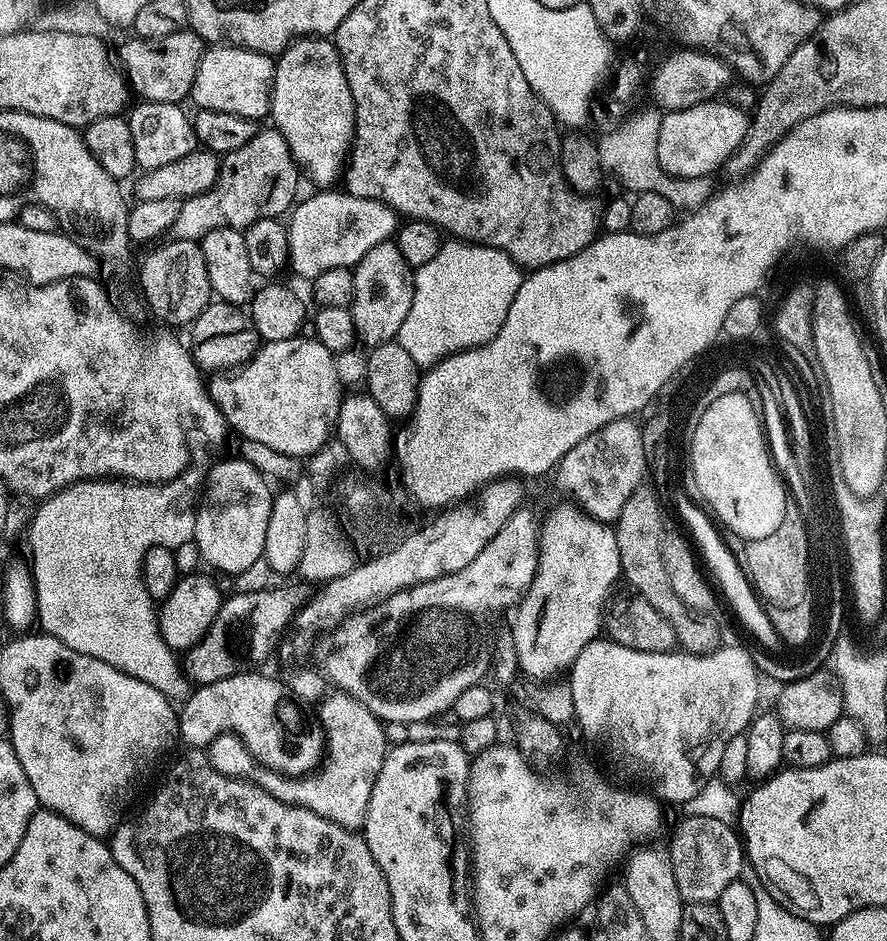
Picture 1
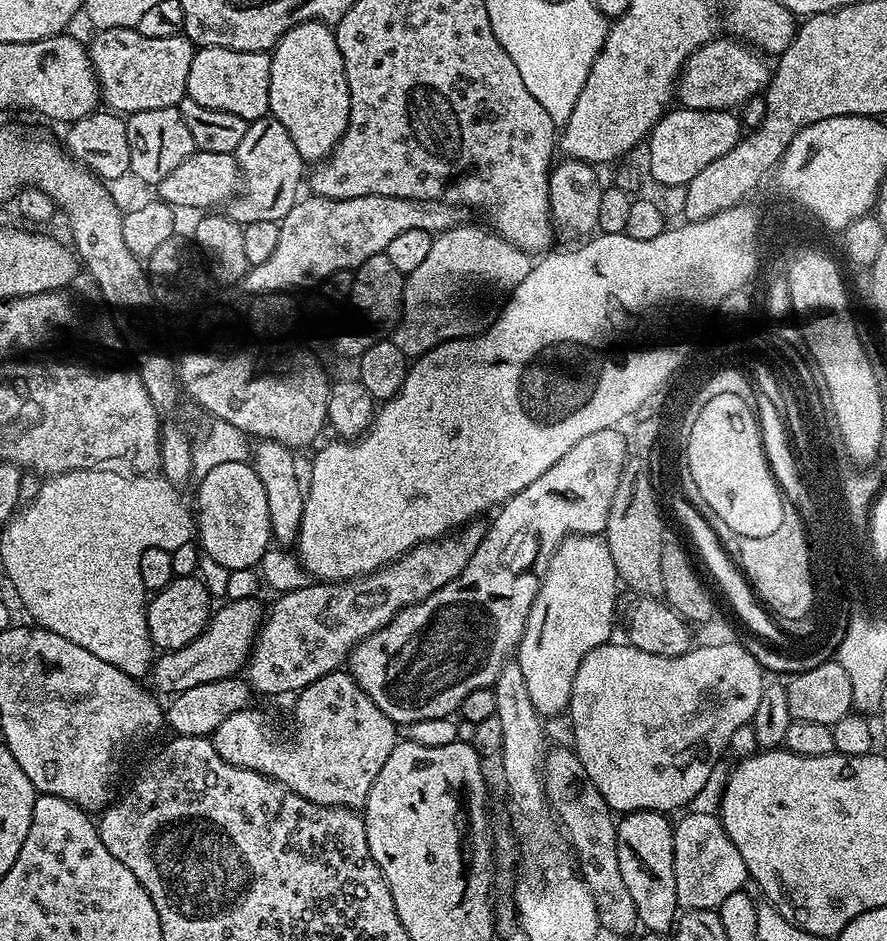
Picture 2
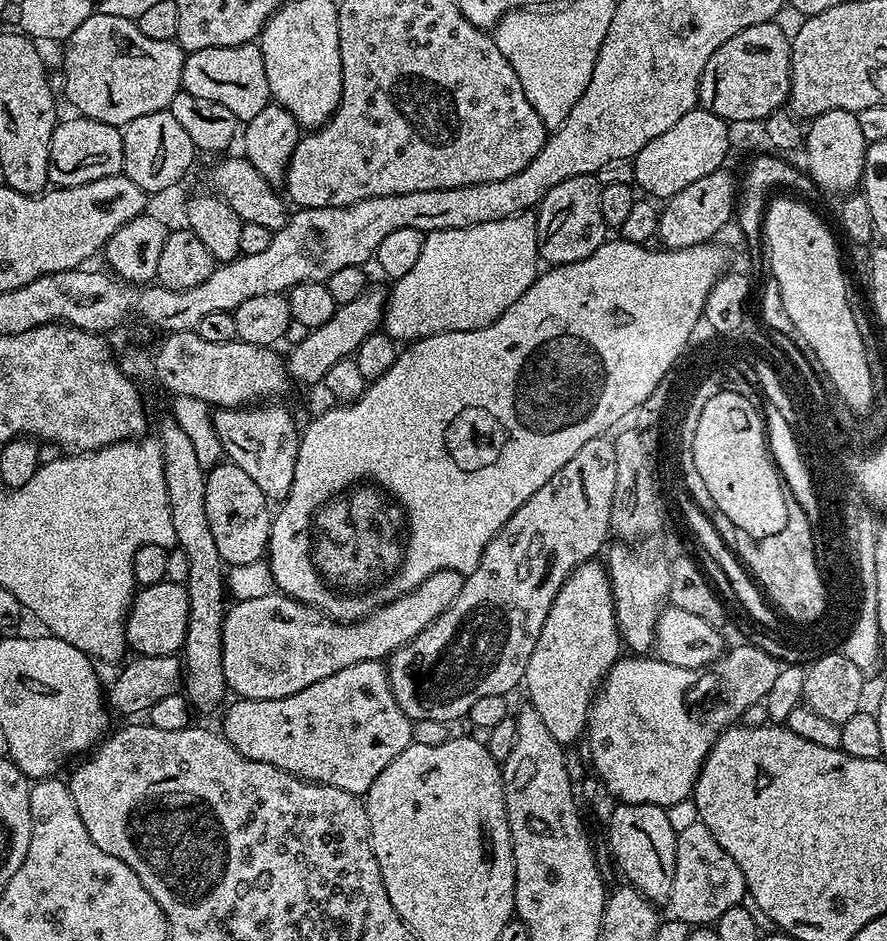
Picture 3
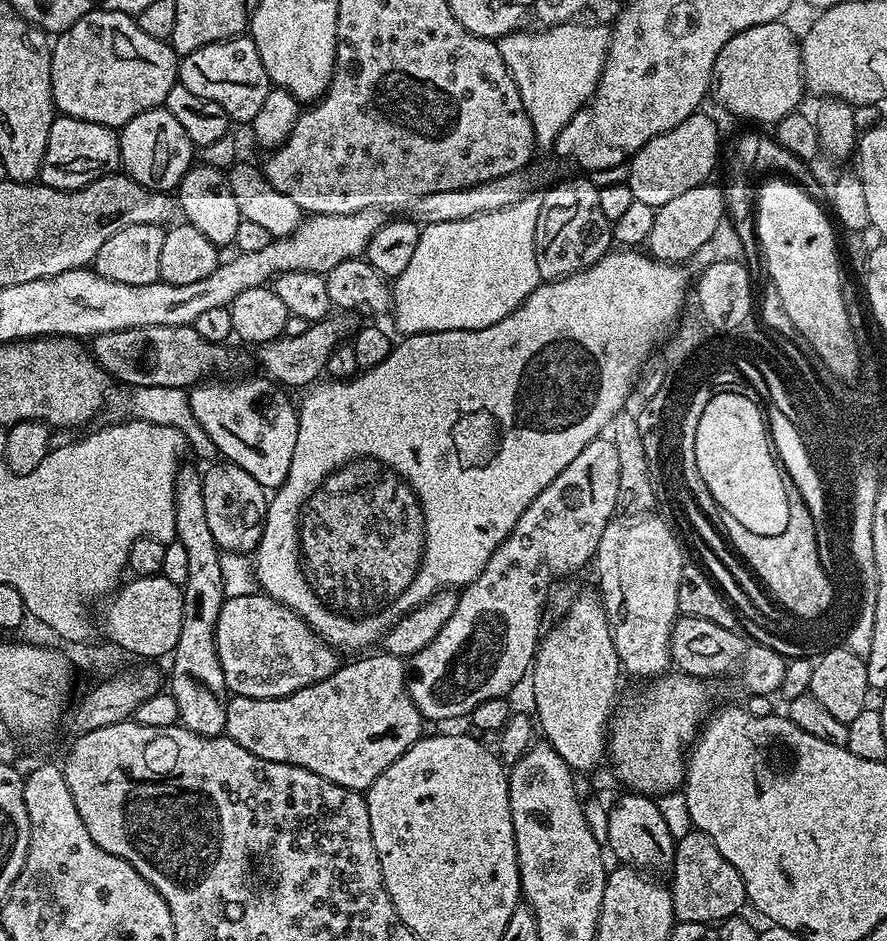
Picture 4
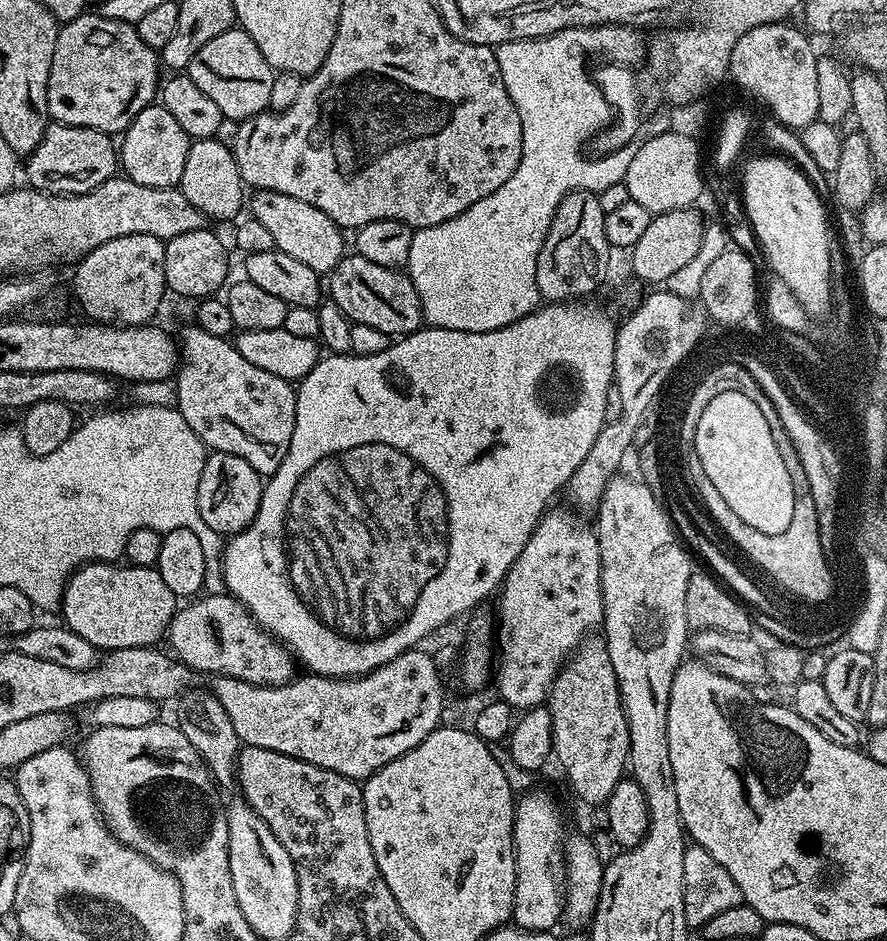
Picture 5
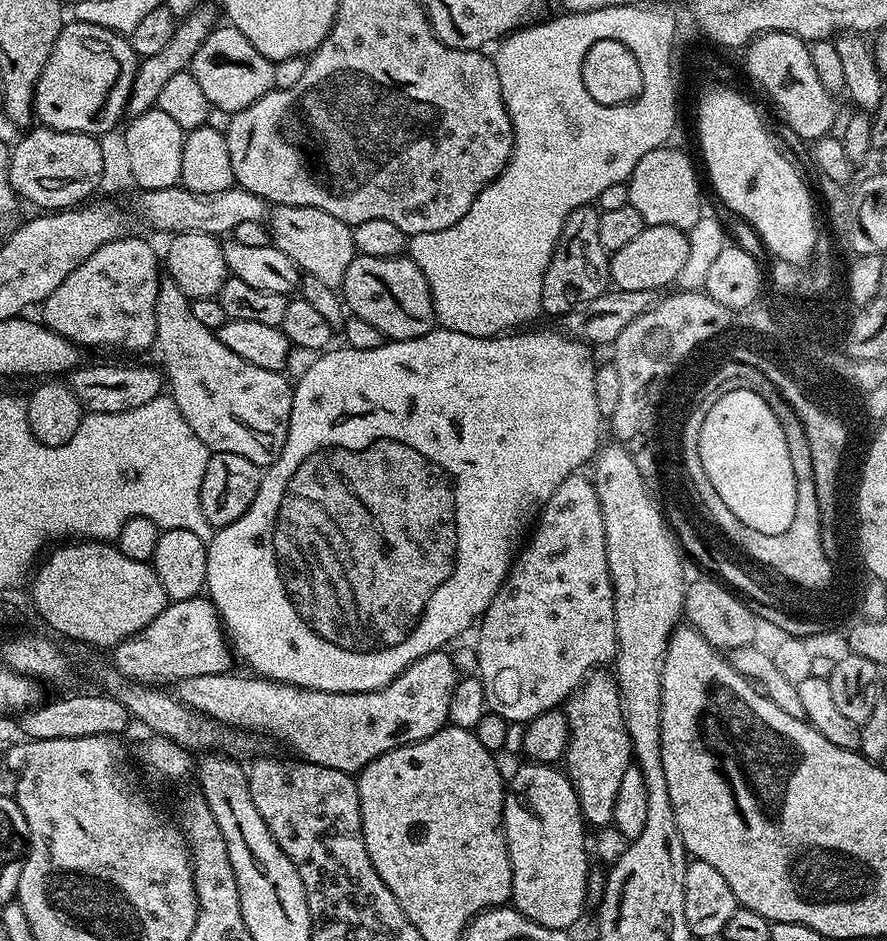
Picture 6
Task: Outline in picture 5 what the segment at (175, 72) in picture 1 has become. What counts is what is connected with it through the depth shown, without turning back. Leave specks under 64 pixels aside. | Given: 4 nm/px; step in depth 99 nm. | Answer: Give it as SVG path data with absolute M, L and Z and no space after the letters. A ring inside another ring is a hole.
M95 11L67 21L58 34L48 79L48 114L57 124L93 128L109 134L123 133L141 110L157 99L162 83L162 65L157 49L138 38L135 27L121 20L111 20Z

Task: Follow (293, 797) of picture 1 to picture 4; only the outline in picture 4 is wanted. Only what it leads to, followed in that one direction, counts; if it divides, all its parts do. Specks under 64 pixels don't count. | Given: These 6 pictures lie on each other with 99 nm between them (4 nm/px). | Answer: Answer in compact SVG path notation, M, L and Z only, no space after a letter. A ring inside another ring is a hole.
M381 651L380 656L364 654L353 664L337 667L336 673L317 684L306 686L289 696L273 700L255 700L232 696L226 710L224 732L238 746L270 762L293 764L310 770L338 786L367 790L411 744L421 739L422 717L408 693L406 664L399 656Z

